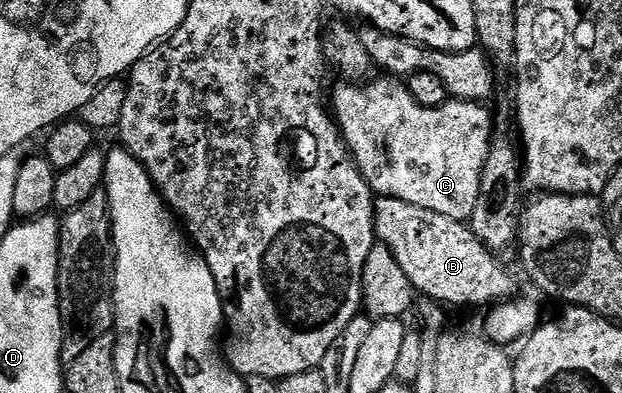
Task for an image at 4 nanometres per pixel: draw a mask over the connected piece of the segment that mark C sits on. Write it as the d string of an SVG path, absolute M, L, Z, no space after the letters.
M377 79L362 84L341 82L331 92L331 115L349 155L357 162L357 169L378 197L402 199L449 219L468 221L475 210L475 198L479 198L479 178L483 174L483 162L487 162L489 145L493 142L495 120L491 112L489 116L480 103L452 98L438 108L419 106L400 79Z

